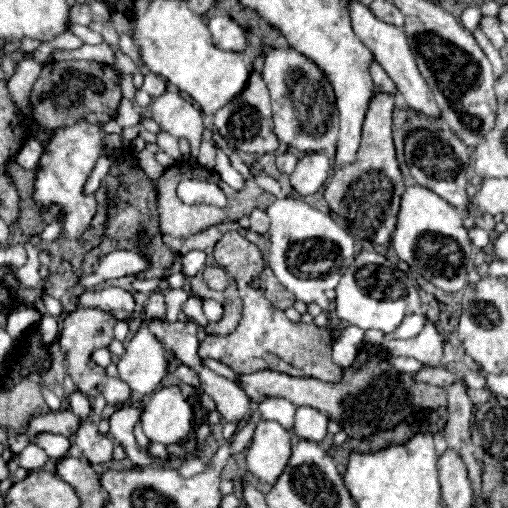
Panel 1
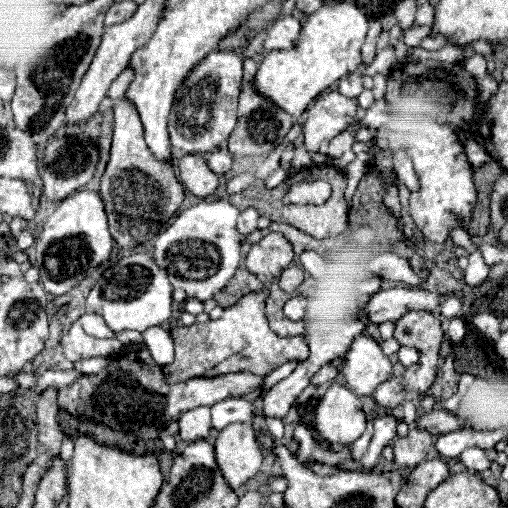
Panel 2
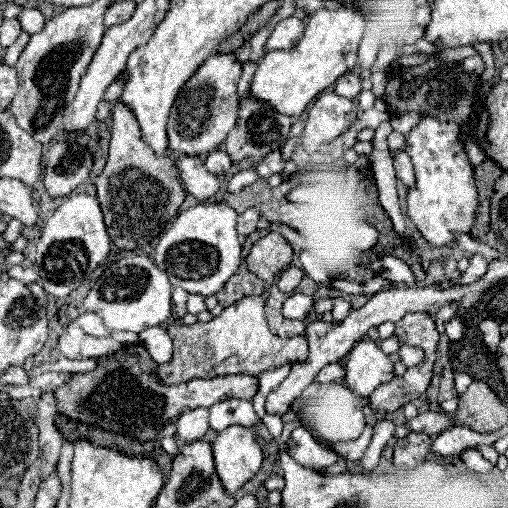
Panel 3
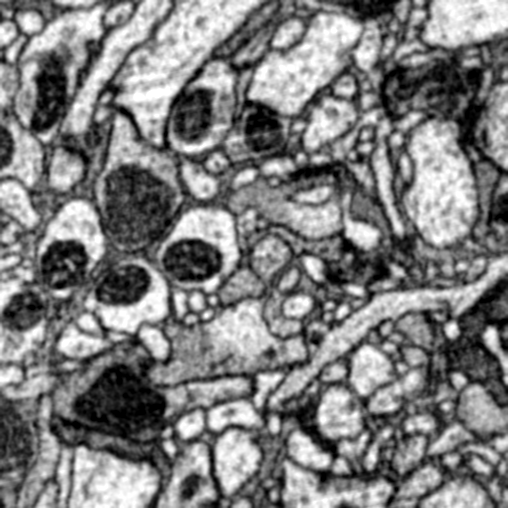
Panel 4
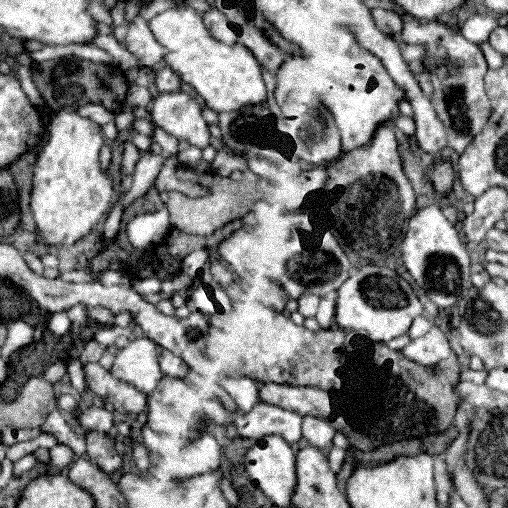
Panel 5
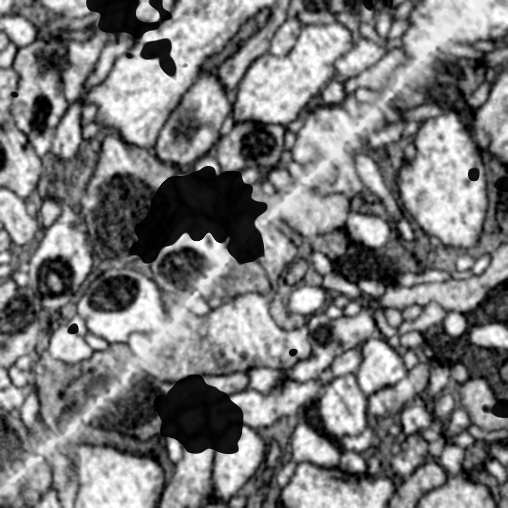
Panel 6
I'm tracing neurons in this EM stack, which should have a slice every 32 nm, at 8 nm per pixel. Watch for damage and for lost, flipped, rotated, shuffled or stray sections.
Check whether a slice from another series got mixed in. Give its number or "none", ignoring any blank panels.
none

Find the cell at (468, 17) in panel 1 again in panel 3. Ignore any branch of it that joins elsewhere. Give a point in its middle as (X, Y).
(31, 21)

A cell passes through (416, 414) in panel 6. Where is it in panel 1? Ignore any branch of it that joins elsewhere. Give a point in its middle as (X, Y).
(65, 423)

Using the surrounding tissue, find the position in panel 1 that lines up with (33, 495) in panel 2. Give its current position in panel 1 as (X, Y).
(474, 495)

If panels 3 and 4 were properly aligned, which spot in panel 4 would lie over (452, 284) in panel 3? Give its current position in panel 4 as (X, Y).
(452, 284)

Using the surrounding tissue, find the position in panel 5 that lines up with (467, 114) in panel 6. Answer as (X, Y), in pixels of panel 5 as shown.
(48, 114)

